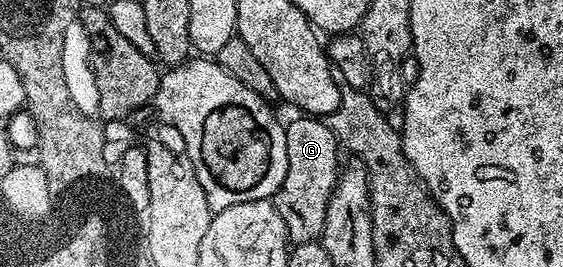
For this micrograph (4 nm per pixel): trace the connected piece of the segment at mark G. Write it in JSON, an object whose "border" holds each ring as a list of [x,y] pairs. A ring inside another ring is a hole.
{"border":[[[301,114],[296,118],[298,120],[285,124],[287,178],[283,178],[283,186],[279,186],[277,195],[272,197],[273,205],[279,210],[279,218],[283,218],[289,239],[294,245],[311,244],[320,237],[325,228],[327,202],[339,175],[339,141],[333,129],[324,119],[315,116]]]}

